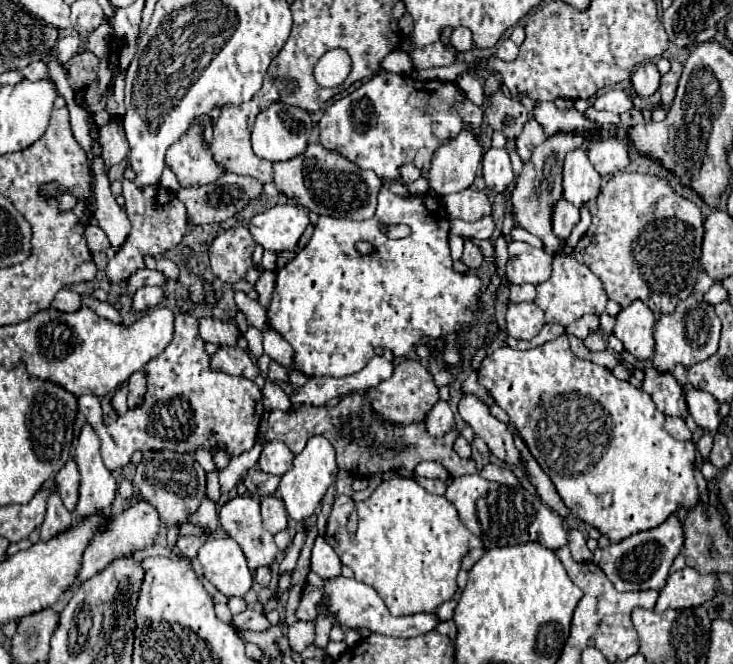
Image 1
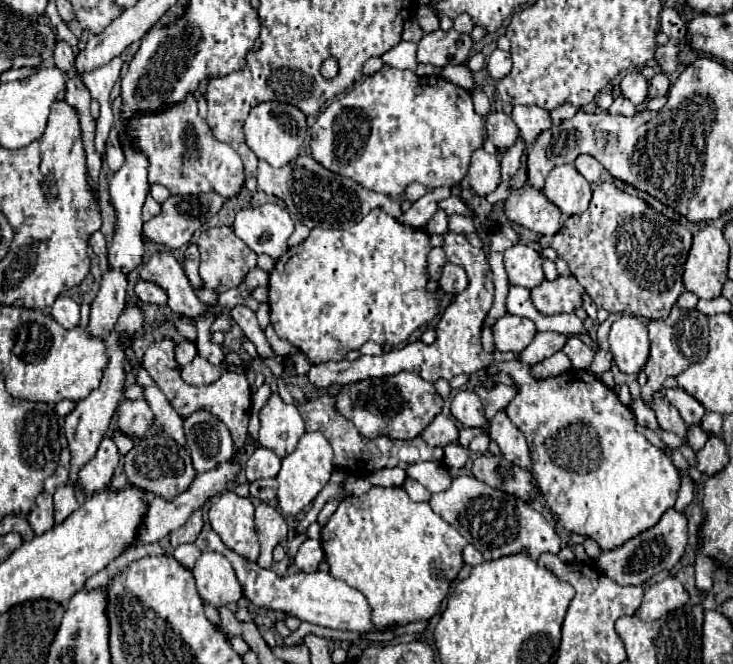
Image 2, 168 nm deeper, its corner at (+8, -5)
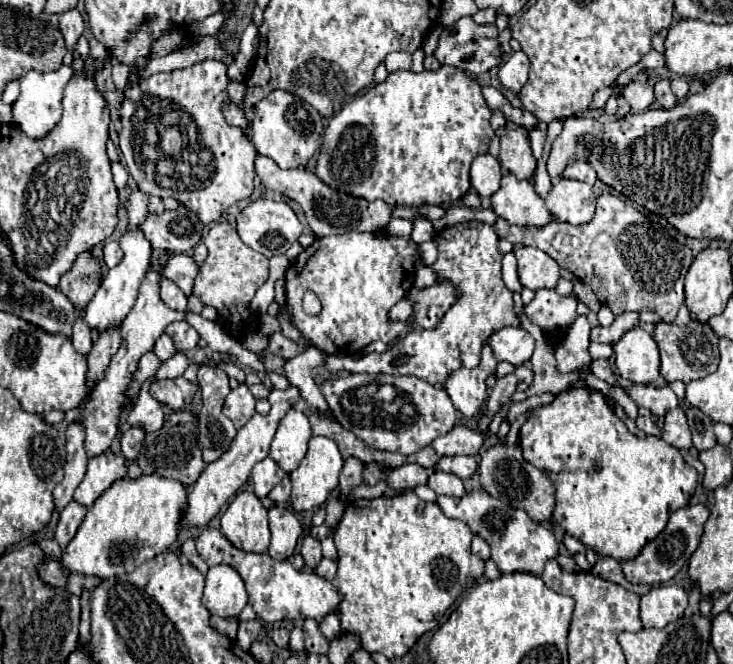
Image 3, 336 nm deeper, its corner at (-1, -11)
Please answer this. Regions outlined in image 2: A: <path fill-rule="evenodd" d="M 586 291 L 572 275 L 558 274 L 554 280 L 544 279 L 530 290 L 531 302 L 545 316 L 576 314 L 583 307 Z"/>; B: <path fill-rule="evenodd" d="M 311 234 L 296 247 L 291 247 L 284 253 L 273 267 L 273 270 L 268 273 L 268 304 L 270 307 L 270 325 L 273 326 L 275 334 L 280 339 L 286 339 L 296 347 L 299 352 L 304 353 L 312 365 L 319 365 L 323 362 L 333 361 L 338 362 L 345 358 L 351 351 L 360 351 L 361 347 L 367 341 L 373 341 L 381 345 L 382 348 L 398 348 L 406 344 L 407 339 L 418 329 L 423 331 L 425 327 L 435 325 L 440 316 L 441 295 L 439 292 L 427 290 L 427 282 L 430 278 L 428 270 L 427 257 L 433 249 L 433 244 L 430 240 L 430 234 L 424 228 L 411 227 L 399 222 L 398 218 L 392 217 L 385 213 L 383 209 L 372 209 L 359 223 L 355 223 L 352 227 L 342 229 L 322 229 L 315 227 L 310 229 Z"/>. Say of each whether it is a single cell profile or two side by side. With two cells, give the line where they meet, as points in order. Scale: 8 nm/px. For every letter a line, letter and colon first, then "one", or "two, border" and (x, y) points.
A: one
B: one

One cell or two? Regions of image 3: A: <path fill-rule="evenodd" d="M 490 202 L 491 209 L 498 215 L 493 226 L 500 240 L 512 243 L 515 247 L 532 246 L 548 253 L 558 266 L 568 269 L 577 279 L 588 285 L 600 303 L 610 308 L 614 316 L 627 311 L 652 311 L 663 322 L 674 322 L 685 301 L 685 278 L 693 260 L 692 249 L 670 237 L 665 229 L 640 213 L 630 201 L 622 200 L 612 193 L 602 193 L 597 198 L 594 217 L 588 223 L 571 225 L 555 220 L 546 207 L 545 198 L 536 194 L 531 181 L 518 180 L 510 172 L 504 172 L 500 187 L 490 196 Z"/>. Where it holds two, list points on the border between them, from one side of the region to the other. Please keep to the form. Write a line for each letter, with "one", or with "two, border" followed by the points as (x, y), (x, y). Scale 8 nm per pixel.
A: two, border (498, 218), (504, 218), (510, 223), (519, 226), (542, 226), (554, 220)

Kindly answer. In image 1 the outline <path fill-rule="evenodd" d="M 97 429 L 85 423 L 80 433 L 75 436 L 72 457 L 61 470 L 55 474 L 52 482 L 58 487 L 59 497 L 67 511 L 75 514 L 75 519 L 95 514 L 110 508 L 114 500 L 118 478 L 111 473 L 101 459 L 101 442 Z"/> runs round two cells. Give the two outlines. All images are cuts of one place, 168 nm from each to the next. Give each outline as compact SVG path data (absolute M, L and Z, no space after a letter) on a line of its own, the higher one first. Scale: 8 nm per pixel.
M85 423L80 428L80 433L75 436L72 457L77 463L80 475L79 499L76 505L75 519L95 514L110 508L114 500L118 478L115 473L111 473L101 459L101 442L97 429L91 427L91 424Z
M73 457L55 474L52 482L57 485L59 497L67 511L75 514L79 499L80 475Z

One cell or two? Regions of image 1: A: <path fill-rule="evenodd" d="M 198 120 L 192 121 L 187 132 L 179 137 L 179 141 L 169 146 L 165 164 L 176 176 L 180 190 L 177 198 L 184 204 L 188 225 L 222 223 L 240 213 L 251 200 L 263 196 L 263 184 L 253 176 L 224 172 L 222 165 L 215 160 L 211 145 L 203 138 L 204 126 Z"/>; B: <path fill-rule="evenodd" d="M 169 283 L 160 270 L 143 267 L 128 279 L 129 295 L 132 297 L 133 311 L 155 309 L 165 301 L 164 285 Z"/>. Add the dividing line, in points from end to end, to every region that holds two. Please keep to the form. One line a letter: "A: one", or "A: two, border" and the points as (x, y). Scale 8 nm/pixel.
A: two, border (224, 173), (215, 181), (204, 185), (180, 187)
B: two, border (163, 287), (160, 285), (143, 285), (131, 296)

